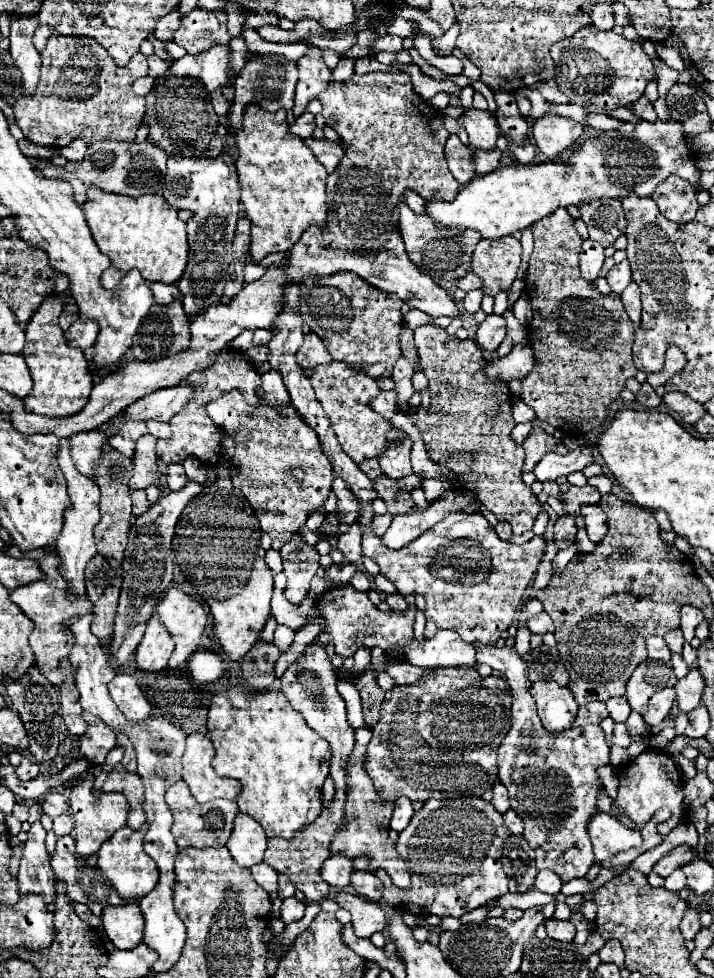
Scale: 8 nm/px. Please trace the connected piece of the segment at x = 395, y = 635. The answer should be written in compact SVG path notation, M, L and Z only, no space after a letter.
M340 583L328 587L318 599L316 607L322 613L324 619L324 631L318 635L318 643L334 645L336 653L342 657L352 657L360 645L368 647L382 647L382 649L396 649L396 647L408 647L412 643L412 627L414 627L414 615L416 607L410 605L408 611L402 615L390 615L380 611L368 597L366 591L356 591L350 583Z

